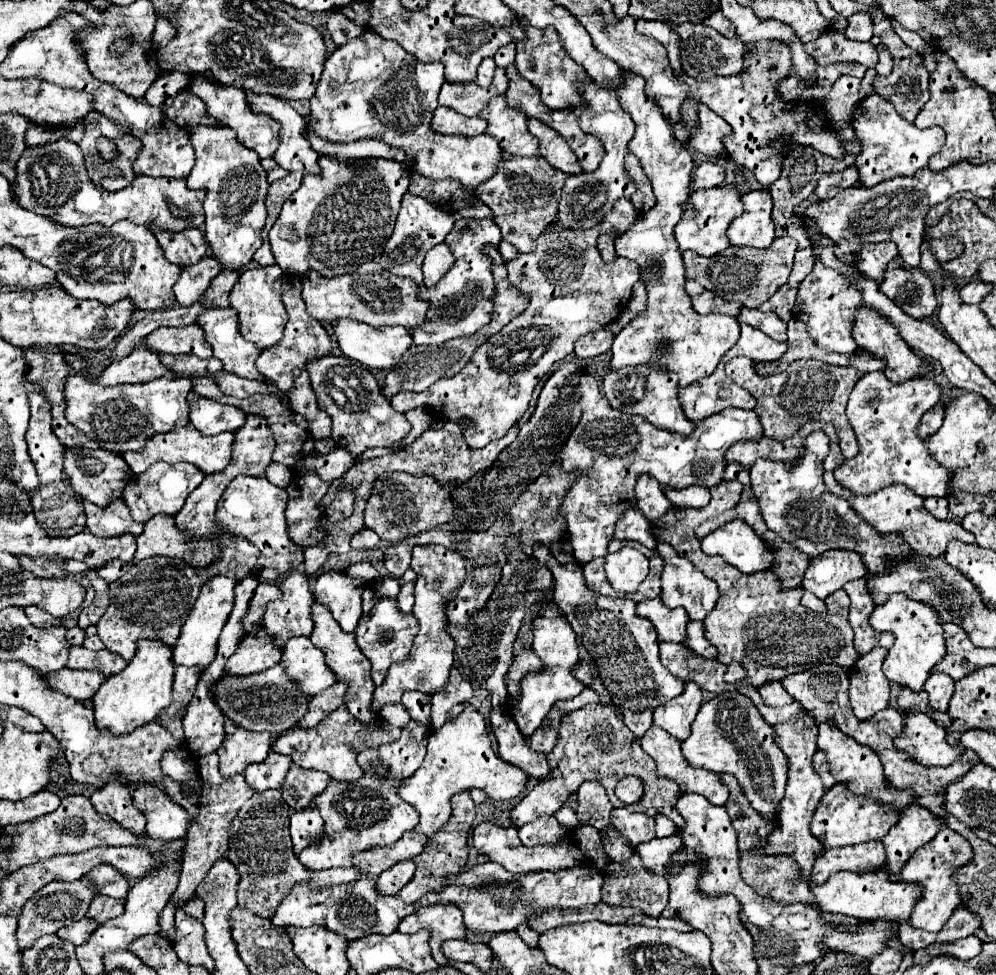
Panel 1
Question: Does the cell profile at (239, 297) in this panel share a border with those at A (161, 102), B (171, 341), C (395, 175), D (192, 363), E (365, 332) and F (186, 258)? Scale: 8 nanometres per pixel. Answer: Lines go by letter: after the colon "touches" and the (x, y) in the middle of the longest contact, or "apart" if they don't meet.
A: apart
B: apart
C: touches (280, 268)
D: apart
E: apart
F: apart

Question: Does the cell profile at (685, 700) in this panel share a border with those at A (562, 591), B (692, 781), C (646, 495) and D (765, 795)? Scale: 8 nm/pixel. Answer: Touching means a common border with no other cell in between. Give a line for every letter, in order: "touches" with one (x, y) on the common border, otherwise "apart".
A: touches (666, 702)
B: touches (666, 731)
C: apart
D: touches (692, 724)

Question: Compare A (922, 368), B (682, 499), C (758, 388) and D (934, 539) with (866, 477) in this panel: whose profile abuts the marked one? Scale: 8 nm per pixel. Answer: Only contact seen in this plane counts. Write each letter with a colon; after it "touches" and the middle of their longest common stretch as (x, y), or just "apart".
A: touches (903, 381)
B: apart
C: touches (850, 423)
D: touches (878, 490)

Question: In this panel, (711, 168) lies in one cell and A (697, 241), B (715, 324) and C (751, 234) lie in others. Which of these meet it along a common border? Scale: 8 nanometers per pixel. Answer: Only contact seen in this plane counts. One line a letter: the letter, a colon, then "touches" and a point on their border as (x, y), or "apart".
A: touches (706, 188)
B: touches (690, 180)
C: apart

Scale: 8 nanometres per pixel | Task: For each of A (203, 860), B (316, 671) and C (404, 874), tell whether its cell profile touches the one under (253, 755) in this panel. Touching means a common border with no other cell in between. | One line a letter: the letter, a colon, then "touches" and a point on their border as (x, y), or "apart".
A: touches (219, 771)
B: apart
C: apart

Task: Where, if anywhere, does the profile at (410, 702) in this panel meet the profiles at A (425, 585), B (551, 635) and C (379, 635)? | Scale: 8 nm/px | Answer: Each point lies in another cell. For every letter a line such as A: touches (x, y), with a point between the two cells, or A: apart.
A: touches (415, 690)
B: apart
C: apart

